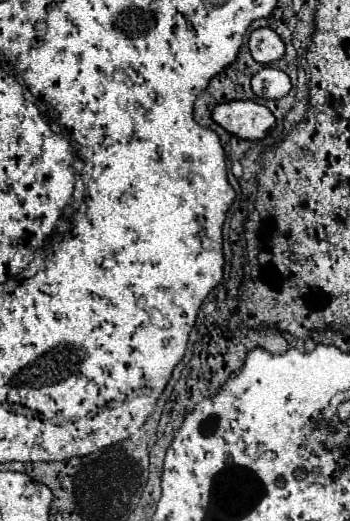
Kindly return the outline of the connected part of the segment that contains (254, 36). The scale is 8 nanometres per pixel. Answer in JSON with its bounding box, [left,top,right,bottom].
[250,28,284,64]

